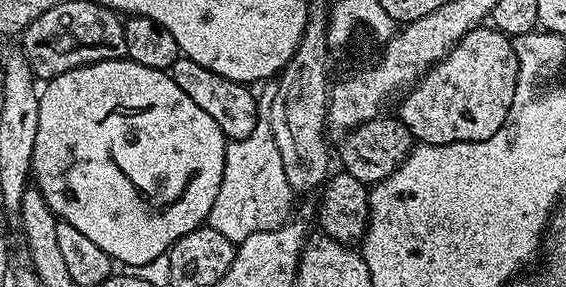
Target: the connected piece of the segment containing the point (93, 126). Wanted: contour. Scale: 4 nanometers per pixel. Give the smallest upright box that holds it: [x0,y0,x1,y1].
[32,60,227,269]

